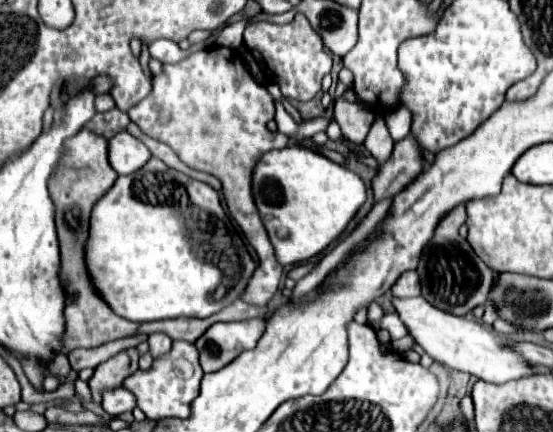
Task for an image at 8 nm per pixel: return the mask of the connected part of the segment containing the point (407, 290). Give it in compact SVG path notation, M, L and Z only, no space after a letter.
M414 270L404 272L404 276L400 276L400 280L396 282L396 286L392 286L392 294L396 298L414 298L420 296L420 278Z

